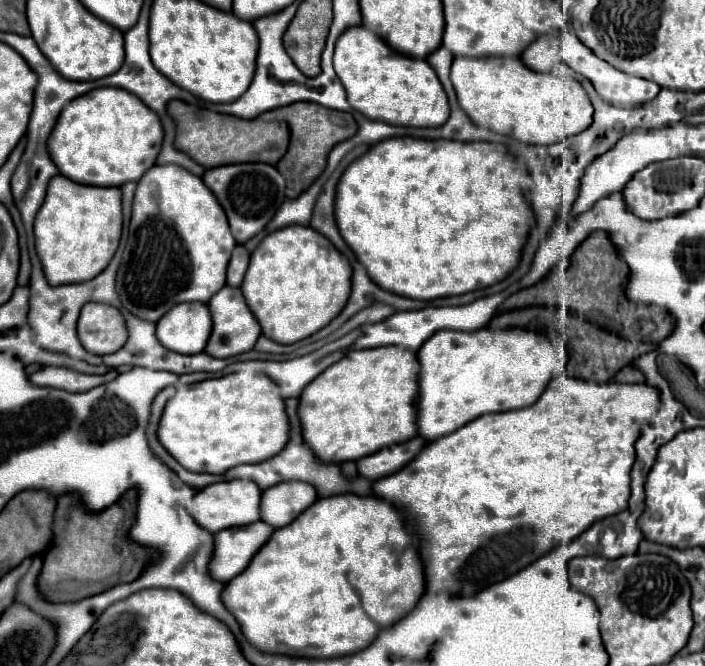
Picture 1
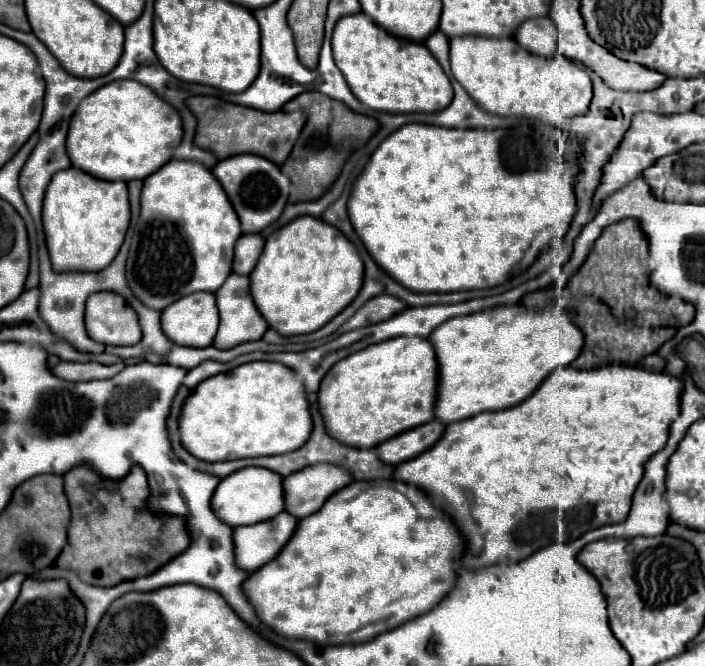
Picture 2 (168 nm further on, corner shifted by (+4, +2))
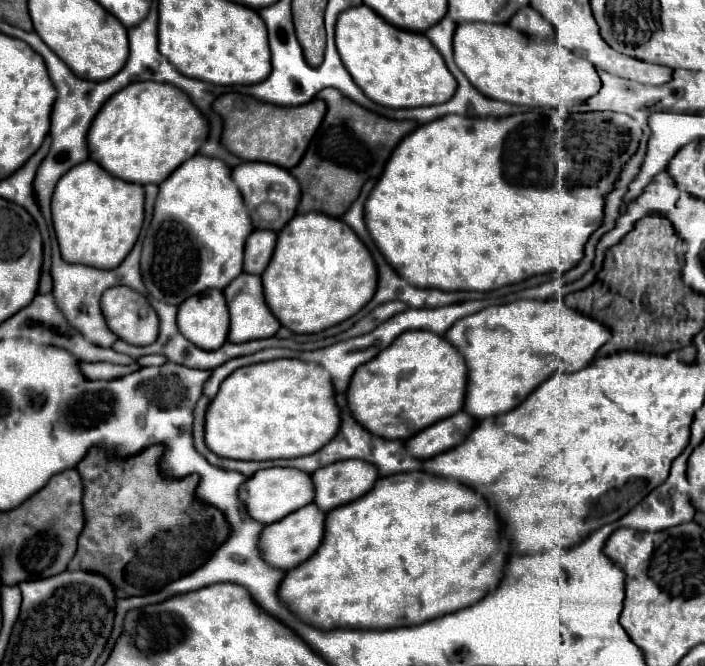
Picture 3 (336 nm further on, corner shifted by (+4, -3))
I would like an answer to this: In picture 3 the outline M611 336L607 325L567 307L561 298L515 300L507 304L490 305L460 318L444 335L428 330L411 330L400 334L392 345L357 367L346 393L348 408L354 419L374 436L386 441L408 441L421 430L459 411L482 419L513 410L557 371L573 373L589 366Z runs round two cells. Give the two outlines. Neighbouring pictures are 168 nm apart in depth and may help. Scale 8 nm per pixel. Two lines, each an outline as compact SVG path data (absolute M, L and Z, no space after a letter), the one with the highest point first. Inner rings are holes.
M551 298L490 305L457 320L444 336L459 350L468 365L468 388L462 411L468 412L475 419L482 419L513 410L557 371L573 373L589 366L601 347L610 340L612 332L600 320L567 307L561 298Z
M411 330L400 334L392 345L357 367L346 396L352 416L364 429L386 441L408 441L421 430L462 411L467 388L468 365L459 350L444 335L428 330Z

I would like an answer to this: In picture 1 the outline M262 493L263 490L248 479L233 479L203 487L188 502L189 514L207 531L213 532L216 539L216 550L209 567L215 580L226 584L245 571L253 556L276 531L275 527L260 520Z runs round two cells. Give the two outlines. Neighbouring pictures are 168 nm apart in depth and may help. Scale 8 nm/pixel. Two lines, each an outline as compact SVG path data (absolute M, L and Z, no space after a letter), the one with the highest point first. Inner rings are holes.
M248 479L220 481L203 489L188 502L188 511L207 531L217 534L223 529L249 526L261 519L261 501L263 490Z
M261 520L249 526L218 531L214 534L216 550L209 567L212 577L224 584L237 577L245 571L253 556L269 541L274 531L275 527Z

